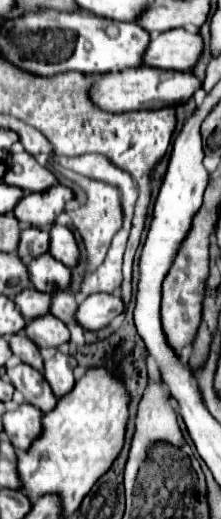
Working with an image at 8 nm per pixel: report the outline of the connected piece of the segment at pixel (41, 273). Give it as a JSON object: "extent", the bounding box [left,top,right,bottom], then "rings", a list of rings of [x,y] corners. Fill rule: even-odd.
{"extent":[28,254,72,294],"rings":[[[42,254],[42,256],[34,258],[34,260],[30,260],[28,270],[30,270],[32,284],[40,292],[52,294],[54,290],[58,290],[58,286],[62,286],[62,290],[64,290],[72,282],[70,268],[66,268],[62,262],[58,262],[50,254]]]}

